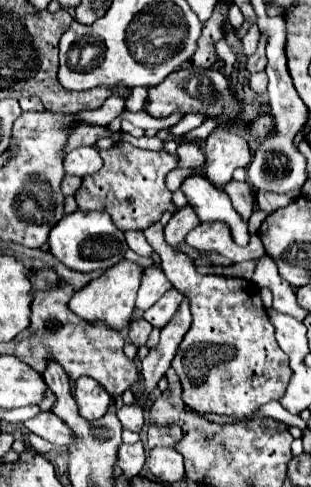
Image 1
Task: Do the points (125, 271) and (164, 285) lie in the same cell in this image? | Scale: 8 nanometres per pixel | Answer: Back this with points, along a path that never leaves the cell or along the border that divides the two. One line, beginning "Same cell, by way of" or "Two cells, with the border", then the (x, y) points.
Two cells, with the border (136, 307), (138, 290), (140, 287), (142, 272), (144, 271), (144, 269)

